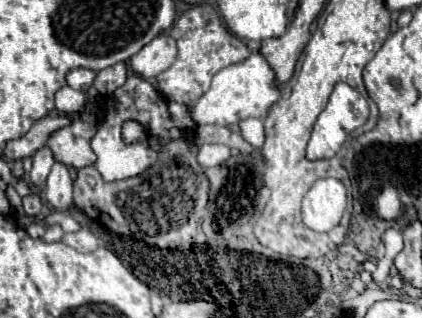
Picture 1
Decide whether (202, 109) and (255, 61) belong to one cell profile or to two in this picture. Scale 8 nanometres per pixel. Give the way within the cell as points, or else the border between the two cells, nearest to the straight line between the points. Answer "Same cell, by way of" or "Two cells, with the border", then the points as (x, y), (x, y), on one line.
Same cell, by way of (245, 104), (252, 82), (257, 69)

